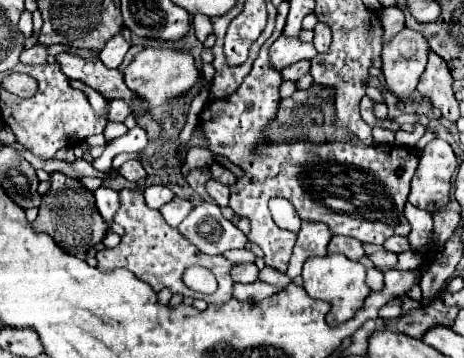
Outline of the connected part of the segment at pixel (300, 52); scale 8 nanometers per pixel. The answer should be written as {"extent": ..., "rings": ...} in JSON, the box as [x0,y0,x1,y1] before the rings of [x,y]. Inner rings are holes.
{"extent":[269,35,317,71],"rings":[[[281,35],[269,49],[269,55],[271,55],[271,61],[273,61],[273,67],[277,71],[281,71],[283,67],[291,65],[291,63],[297,63],[301,59],[313,59],[317,55],[313,43],[305,43],[297,37],[285,37]]]}

